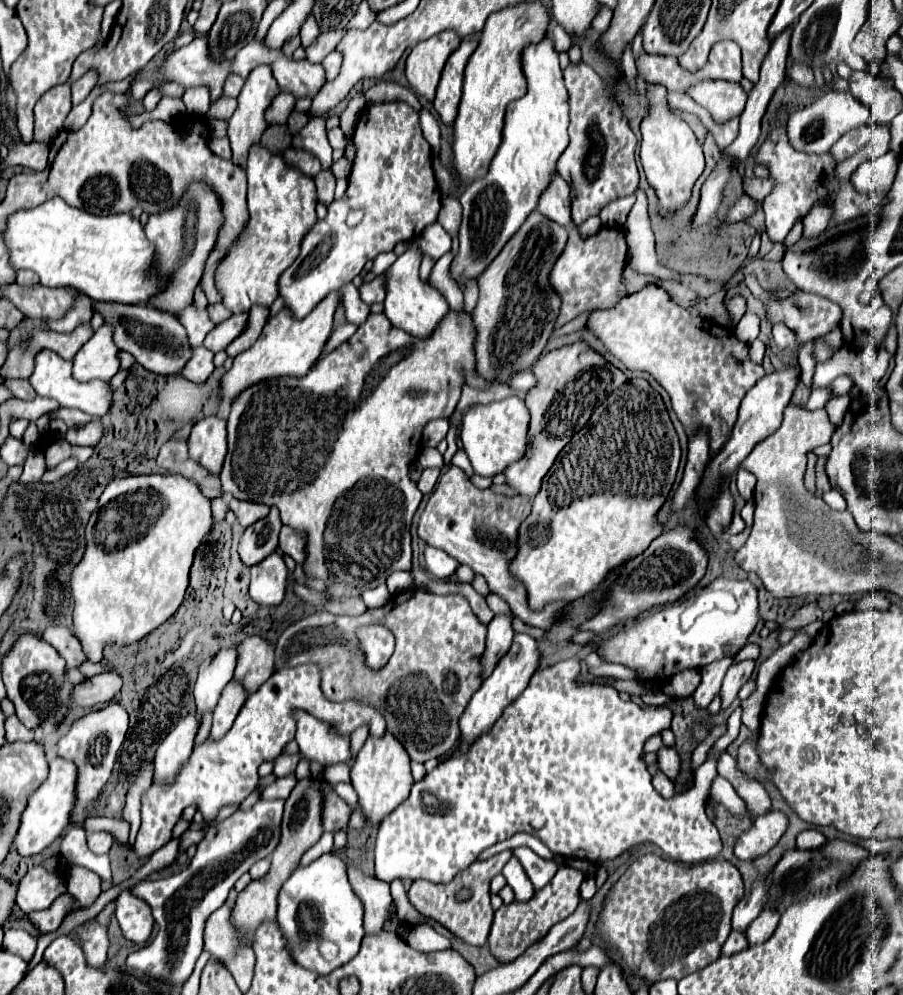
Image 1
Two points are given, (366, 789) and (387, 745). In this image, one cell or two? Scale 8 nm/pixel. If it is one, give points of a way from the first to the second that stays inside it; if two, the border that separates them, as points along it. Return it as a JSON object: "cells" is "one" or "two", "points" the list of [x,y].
{"cells":"one","points":[[379,767]]}

